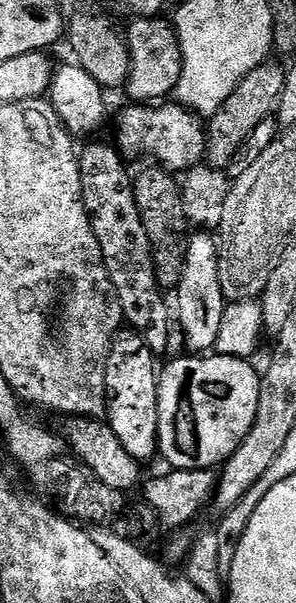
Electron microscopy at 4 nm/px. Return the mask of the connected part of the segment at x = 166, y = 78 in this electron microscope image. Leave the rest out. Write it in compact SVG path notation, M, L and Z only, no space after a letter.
M140 16L129 21L130 29L125 29L126 45L130 51L130 73L124 85L124 92L131 96L133 103L138 106L146 106L151 102L162 102L166 96L177 89L180 82L180 70L182 69L182 51L178 41L178 32L173 23L162 16Z

